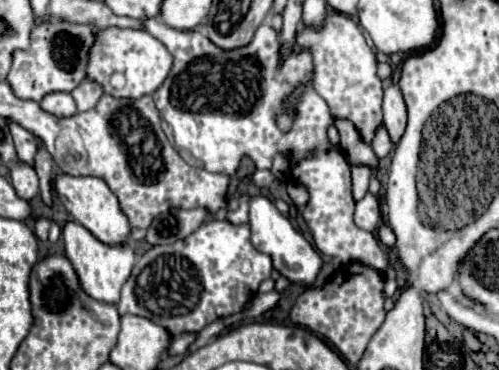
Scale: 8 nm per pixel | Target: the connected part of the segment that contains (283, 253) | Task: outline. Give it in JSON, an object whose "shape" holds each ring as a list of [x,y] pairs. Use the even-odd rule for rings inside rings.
{"shape":[[[253,197],[249,203],[249,229],[251,229],[251,241],[253,247],[265,255],[271,257],[273,267],[287,277],[291,283],[303,283],[303,285],[313,285],[319,271],[321,271],[321,257],[319,253],[311,247],[311,243],[299,235],[293,225],[289,223],[287,217],[283,217],[277,207],[267,199],[267,197]]]}

